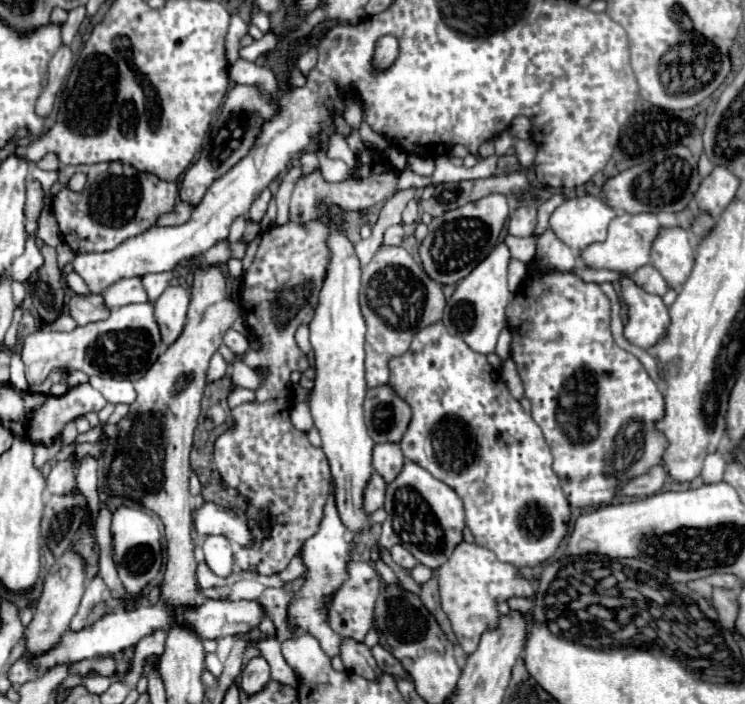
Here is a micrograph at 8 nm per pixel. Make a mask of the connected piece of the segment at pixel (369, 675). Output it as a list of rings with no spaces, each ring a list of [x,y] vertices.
[[[342,639],[340,657],[342,657],[346,669],[358,673],[360,677],[364,677],[368,681],[376,681],[382,675],[380,667],[376,665],[376,659],[372,657],[370,649],[364,643]]]

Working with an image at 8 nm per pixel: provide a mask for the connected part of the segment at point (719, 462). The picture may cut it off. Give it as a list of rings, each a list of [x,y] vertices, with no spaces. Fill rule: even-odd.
[[[712,453],[710,457],[706,457],[704,469],[702,469],[704,483],[718,483],[718,481],[722,481],[724,467],[726,467],[726,459],[724,459],[722,453]]]

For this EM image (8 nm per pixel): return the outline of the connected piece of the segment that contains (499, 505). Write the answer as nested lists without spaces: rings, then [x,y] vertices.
[[[442,323],[430,325],[416,333],[404,355],[390,359],[390,387],[412,407],[412,421],[400,441],[404,457],[458,493],[464,503],[466,525],[476,543],[518,569],[548,561],[568,535],[570,503],[562,493],[558,475],[552,471],[554,459],[542,429],[520,409],[506,387],[500,387],[498,373],[488,359],[466,349],[466,343],[446,333]]]

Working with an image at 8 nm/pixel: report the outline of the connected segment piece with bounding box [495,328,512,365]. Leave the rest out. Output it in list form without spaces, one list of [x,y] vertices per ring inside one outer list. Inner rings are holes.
[[[504,328],[502,333],[499,336],[497,346],[495,349],[495,353],[501,359],[502,365],[504,365],[504,362],[506,361],[509,355],[509,347],[510,347],[511,341],[512,341],[512,337],[510,335],[509,330],[507,328]]]

